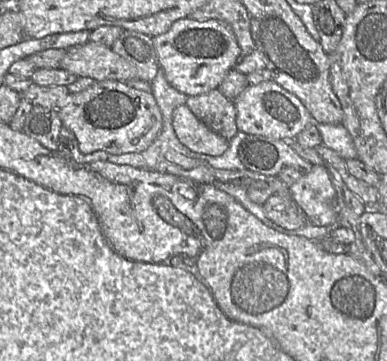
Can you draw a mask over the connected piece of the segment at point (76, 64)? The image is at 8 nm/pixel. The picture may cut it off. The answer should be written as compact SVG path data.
M89 41L66 50L60 68L77 77L119 82L138 79L137 69L103 44Z

